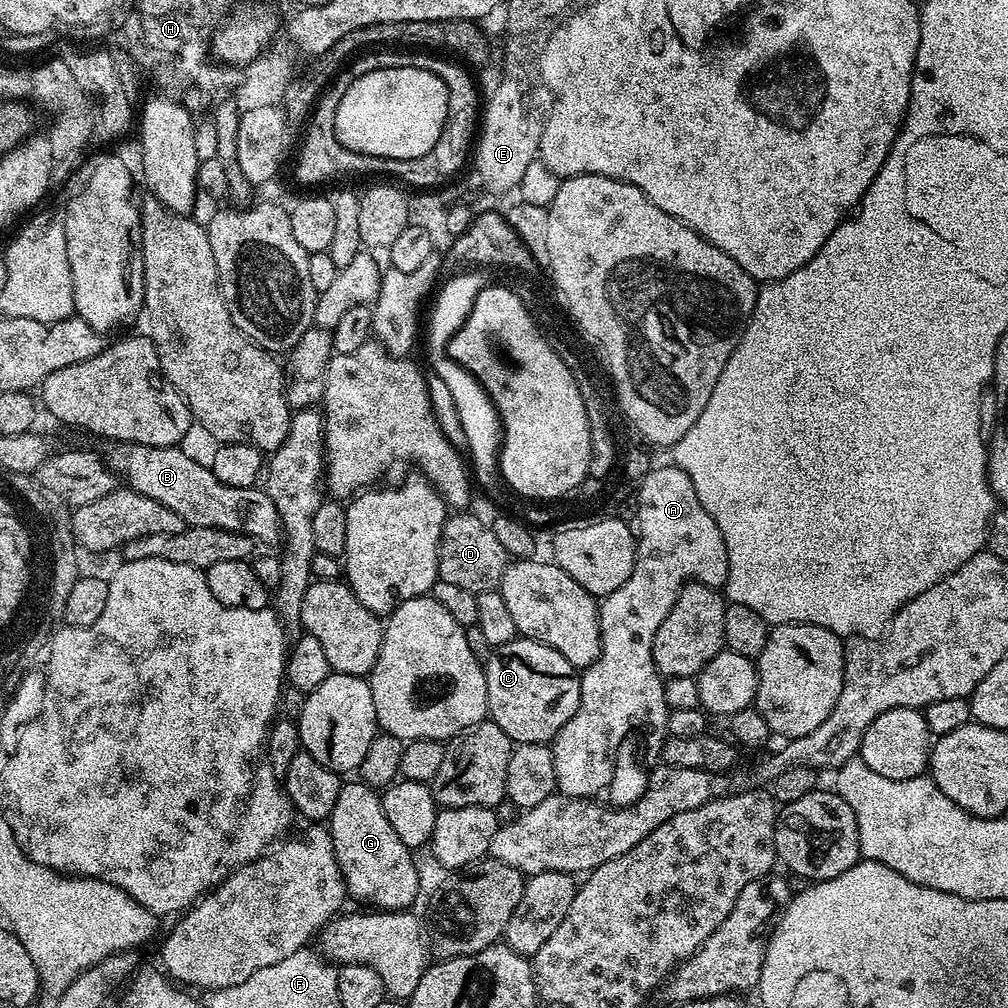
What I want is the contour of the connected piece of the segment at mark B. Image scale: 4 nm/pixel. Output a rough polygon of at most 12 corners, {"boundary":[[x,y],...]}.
{"boundary":[[112,442],[109,468],[185,525],[281,539],[267,492],[183,447]]}

